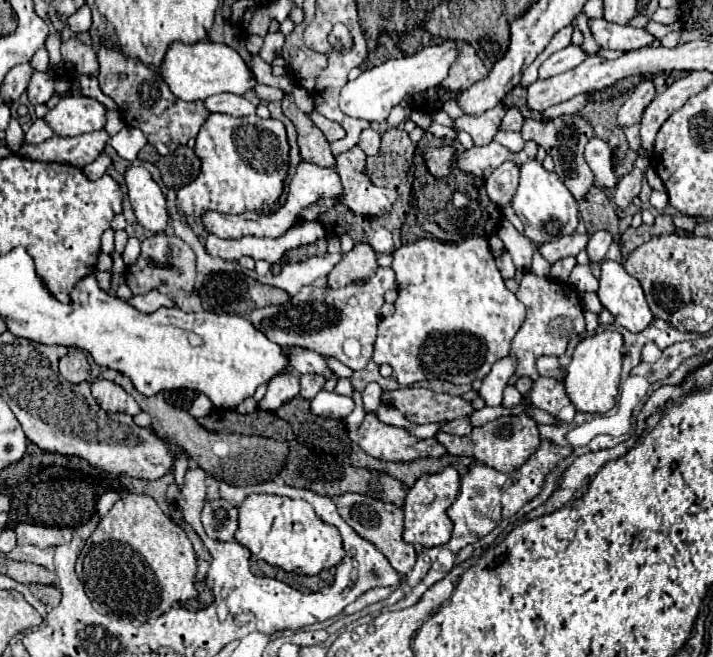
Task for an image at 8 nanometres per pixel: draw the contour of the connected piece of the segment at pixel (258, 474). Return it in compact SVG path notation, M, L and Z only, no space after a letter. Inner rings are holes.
M118 373L114 379L118 385L122 385L142 407L142 411L146 411L152 417L152 429L154 433L168 441L172 447L182 447L190 459L196 461L196 465L200 469L204 469L208 475L212 475L214 479L224 479L226 483L264 483L264 481L272 481L272 471L282 471L290 445L288 441L276 441L276 439L266 439L266 437L248 437L248 435L238 435L238 433L230 433L230 435L222 435L222 433L214 433L204 429L188 411L176 409L172 405L166 403L166 399L162 397L162 393L154 395L154 397L146 397L142 393L138 393L132 385L132 381ZM276 455L284 455L284 459L280 459L282 463L276 463Z

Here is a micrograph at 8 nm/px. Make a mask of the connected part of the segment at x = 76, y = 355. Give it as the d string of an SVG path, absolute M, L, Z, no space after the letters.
M80 349L68 351L68 355L60 359L60 375L70 383L90 381L90 365L84 351Z

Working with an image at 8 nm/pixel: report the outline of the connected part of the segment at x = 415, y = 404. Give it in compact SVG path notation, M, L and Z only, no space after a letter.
M404 387L404 389L384 393L382 401L402 411L406 419L414 423L434 423L434 421L458 419L460 403L466 403L464 399L456 395L434 393L430 389L420 389L420 387Z

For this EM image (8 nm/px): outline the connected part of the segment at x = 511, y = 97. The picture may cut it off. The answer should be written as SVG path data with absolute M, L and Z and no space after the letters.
M520 85L506 95L504 105L506 105L506 107L518 107L526 119L528 119L528 117L530 117L530 119L536 119L536 121L542 119L542 113L540 113L540 111L528 111L528 107L526 107L526 89L520 87Z

